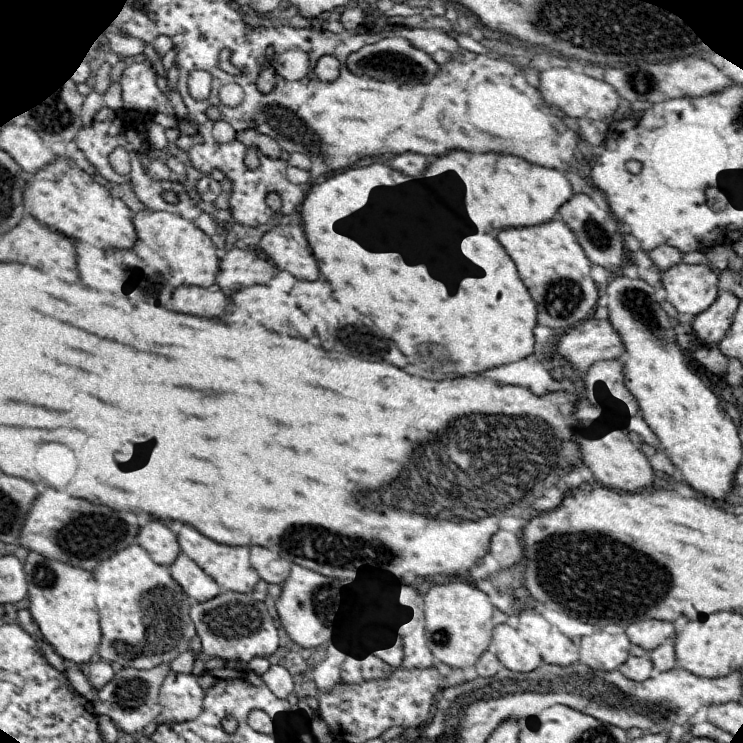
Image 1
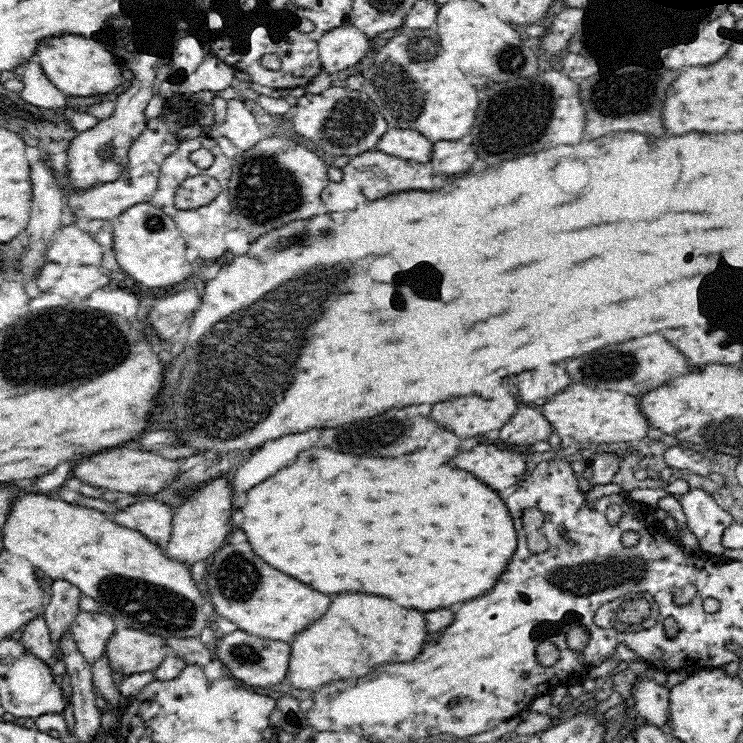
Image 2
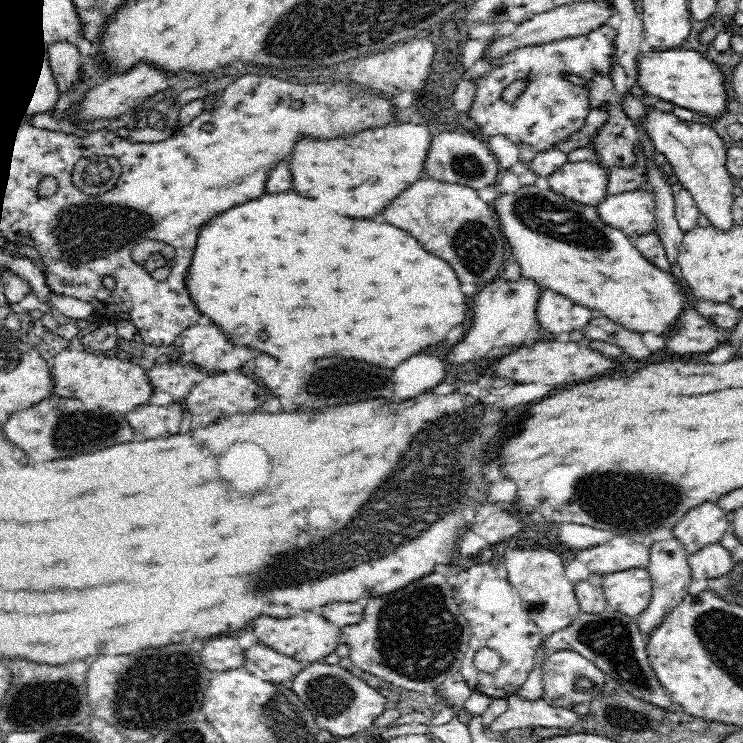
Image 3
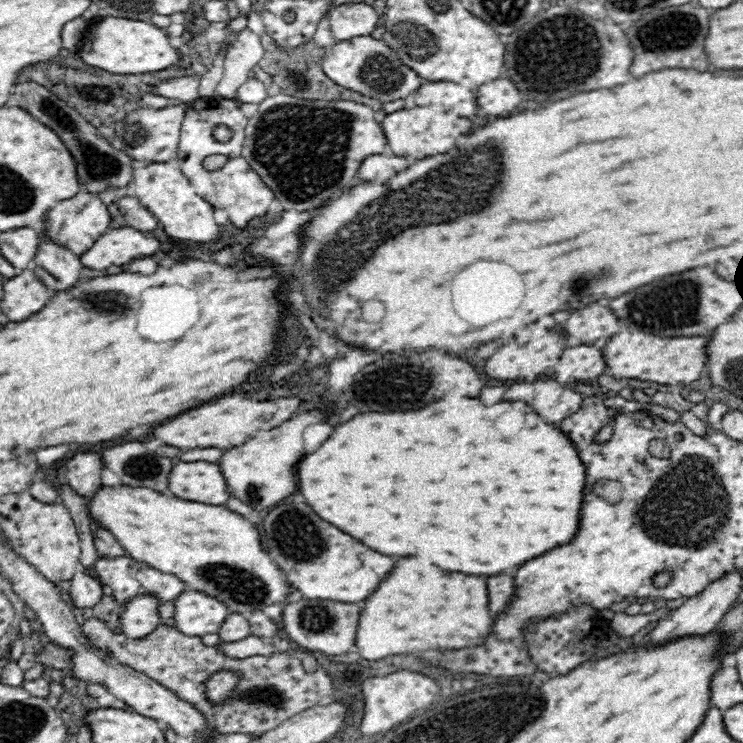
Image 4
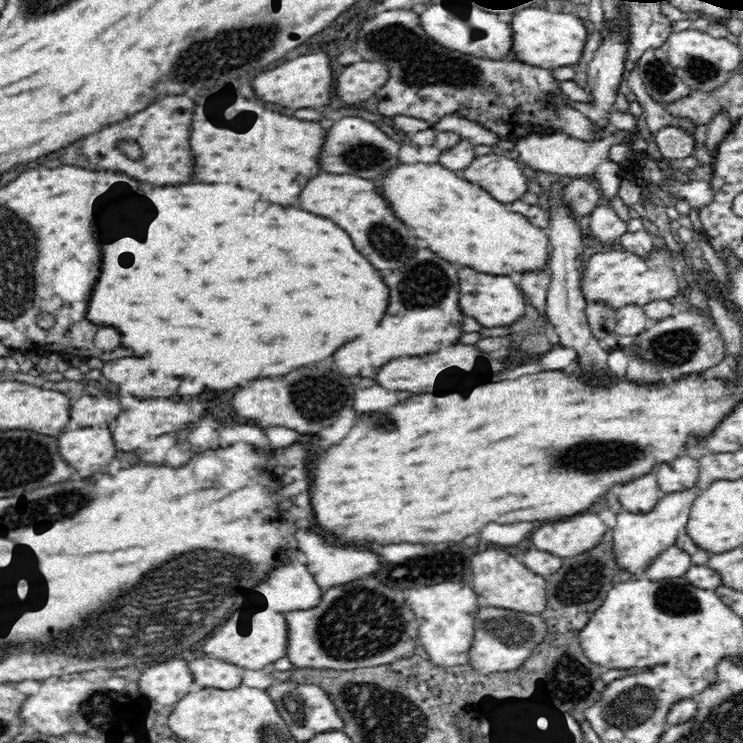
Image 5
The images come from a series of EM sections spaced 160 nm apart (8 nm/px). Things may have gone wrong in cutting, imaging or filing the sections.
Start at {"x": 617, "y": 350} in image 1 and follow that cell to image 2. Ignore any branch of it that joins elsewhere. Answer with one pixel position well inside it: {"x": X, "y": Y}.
{"x": 203, "y": 524}

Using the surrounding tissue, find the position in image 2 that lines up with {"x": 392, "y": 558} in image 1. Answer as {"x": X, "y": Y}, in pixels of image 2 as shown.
{"x": 232, "y": 266}

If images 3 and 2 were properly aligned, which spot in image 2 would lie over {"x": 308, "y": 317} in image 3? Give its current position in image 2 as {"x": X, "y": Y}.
{"x": 411, "y": 495}

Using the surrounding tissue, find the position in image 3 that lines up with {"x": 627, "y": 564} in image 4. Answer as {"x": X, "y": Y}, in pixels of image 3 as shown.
{"x": 134, "y": 180}

